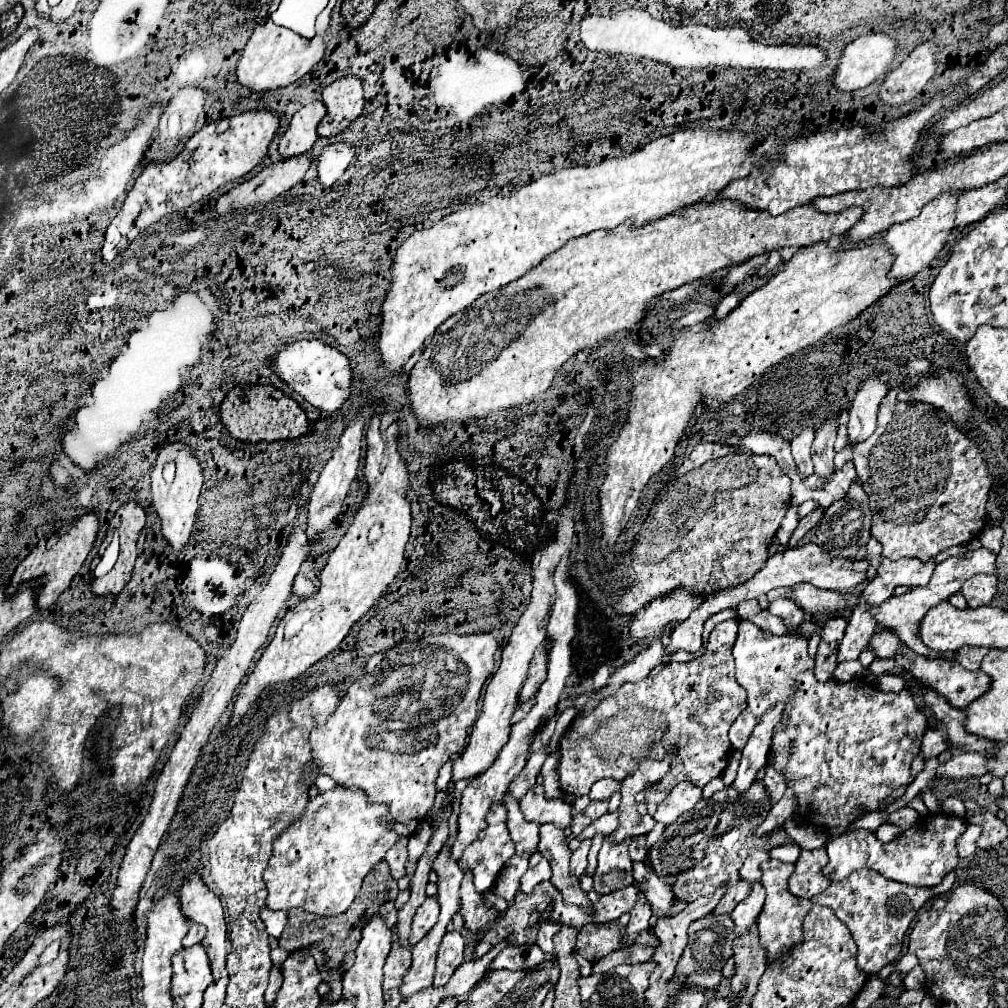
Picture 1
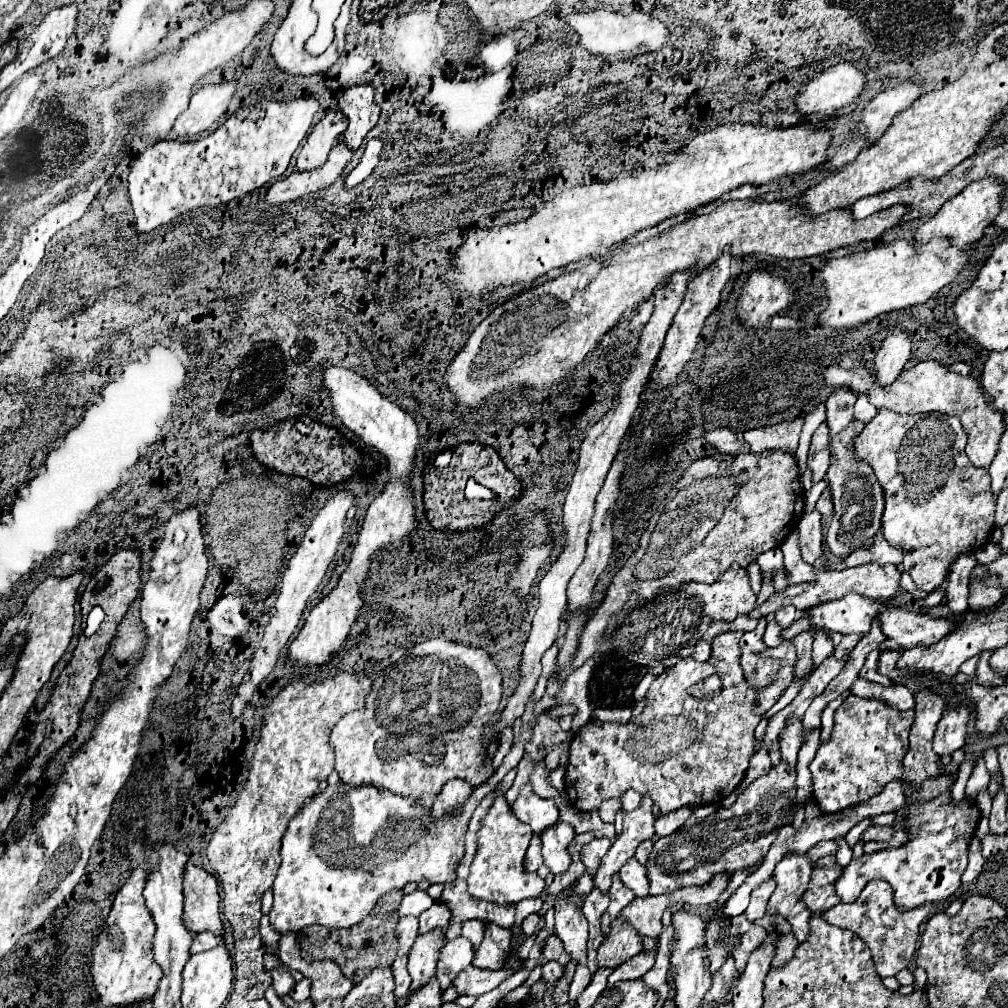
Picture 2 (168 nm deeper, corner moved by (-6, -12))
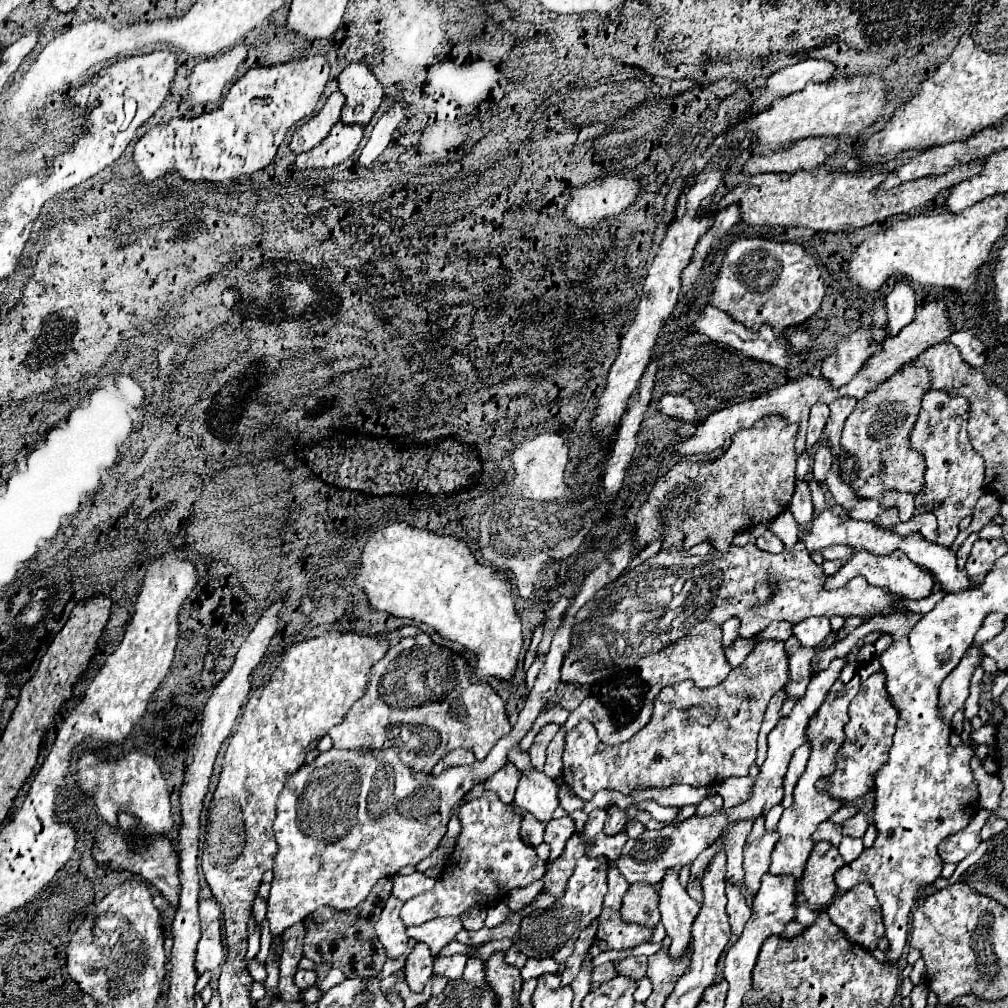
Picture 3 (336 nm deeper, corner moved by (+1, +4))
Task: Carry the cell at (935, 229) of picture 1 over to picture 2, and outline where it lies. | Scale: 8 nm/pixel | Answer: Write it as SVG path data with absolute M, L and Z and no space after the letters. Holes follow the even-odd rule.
M993 178L971 182L963 192L959 192L957 196L947 200L943 204L943 208L915 232L913 244L925 244L931 238L947 238L955 248L965 250L969 244L973 244L975 240L979 240L983 236L985 228L1001 212L999 200L1005 194L1005 190L1007 190L1007 186L1003 186L1001 182L997 182Z

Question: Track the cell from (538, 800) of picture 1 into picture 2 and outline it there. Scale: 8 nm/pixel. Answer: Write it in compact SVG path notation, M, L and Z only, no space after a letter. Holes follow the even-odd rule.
M523 786L515 804L511 806L513 814L529 824L535 834L541 836L541 832L553 828L553 824L559 822L559 808L555 806L555 800L551 798L541 798L537 796L531 786Z

